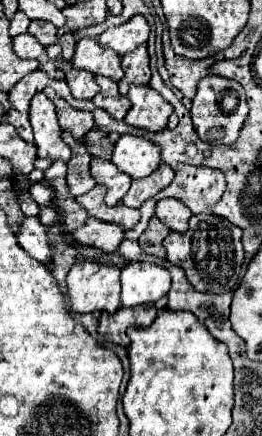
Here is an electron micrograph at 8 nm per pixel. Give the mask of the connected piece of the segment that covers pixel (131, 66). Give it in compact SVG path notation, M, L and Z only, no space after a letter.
M147 44L127 52L123 56L123 70L125 76L119 80L119 92L125 96L131 84L147 84L151 78L149 70L149 56L147 56Z

